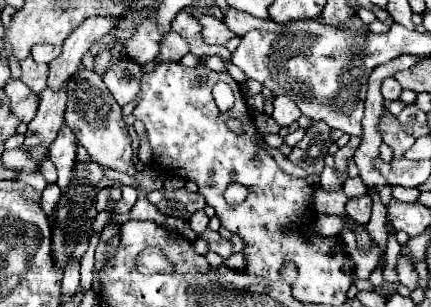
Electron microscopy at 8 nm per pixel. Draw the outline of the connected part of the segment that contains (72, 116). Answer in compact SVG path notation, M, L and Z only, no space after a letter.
M82 70L68 82L68 104L64 114L66 124L76 132L78 142L88 150L90 158L98 162L102 168L112 168L124 172L128 176L136 174L136 166L132 162L132 144L126 122L122 120L120 106L110 96L106 84L94 72Z

